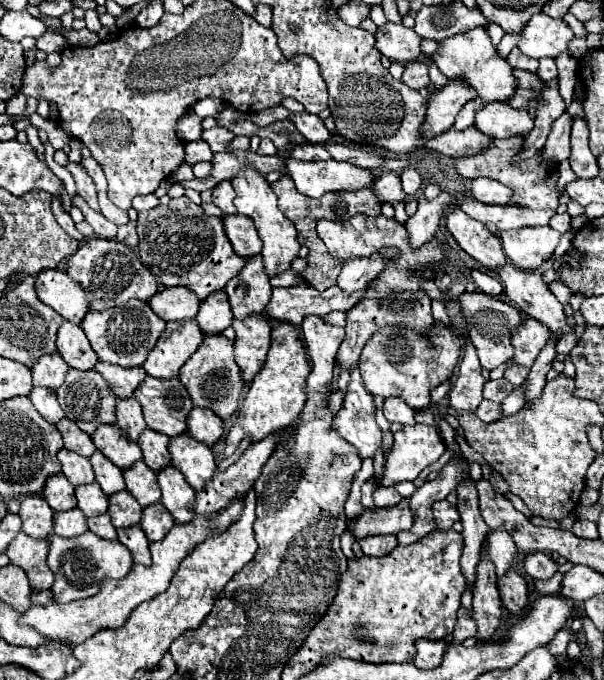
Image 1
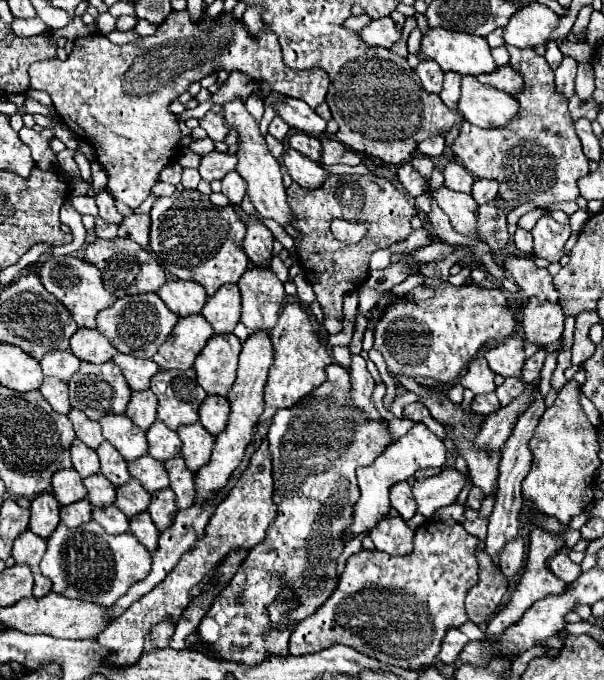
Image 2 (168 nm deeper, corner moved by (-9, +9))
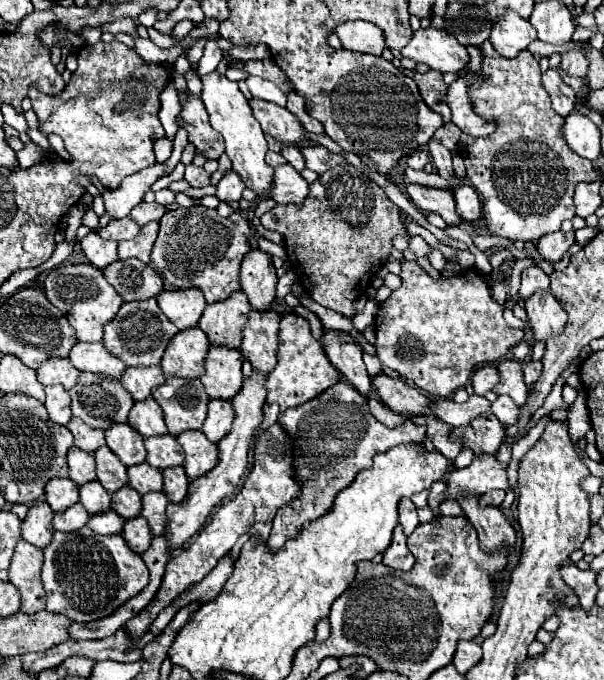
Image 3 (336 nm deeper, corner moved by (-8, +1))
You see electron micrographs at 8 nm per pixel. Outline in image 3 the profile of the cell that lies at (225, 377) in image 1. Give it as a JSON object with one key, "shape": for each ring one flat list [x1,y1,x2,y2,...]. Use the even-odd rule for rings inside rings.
{"shape":[[211,346,205,358,205,374,201,376,207,396,231,400,241,390,243,384,241,364,243,358,237,350]]}

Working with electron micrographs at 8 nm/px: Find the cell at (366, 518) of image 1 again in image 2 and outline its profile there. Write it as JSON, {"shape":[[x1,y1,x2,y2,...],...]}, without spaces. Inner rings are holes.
{"shape":[[444,468,438,476,434,478,424,478,418,480,412,486,418,512,430,518,438,508,454,504,462,488,470,482,470,476,464,476,456,468]]}

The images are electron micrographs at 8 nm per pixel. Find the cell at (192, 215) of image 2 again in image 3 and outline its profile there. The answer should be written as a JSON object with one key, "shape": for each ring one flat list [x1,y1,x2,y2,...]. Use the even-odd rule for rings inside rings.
{"shape":[[189,206,189,208,175,208,167,210,163,218,159,220,159,234,155,240,155,246,151,250,151,262,157,266,157,272,171,282,175,288,199,288,207,300,207,304,225,300,231,292,241,290,239,284,239,266,243,256,251,250,251,236,253,228,249,226,249,220,241,216,239,212,233,212,229,218,219,216,215,210,205,206]]}

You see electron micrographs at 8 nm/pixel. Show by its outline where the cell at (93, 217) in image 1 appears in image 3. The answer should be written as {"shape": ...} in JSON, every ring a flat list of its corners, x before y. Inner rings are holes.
{"shape":[[89,232,81,240,81,248,83,248,83,254,87,256,87,260,97,268,105,268,107,264,119,260,117,242,115,240,105,240,97,232]]}

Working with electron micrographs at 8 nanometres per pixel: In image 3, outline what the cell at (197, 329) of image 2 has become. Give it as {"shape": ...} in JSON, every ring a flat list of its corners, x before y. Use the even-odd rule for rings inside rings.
{"shape":[[199,326,177,332,167,344,165,354,161,358,163,376,201,378,207,350,209,350,209,340]]}

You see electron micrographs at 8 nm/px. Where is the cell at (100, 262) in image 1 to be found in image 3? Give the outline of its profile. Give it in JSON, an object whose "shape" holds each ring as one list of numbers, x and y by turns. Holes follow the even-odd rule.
{"shape":[[137,258,109,264,103,268,103,276,125,302,155,298,163,290,161,276,149,264,143,264]]}

